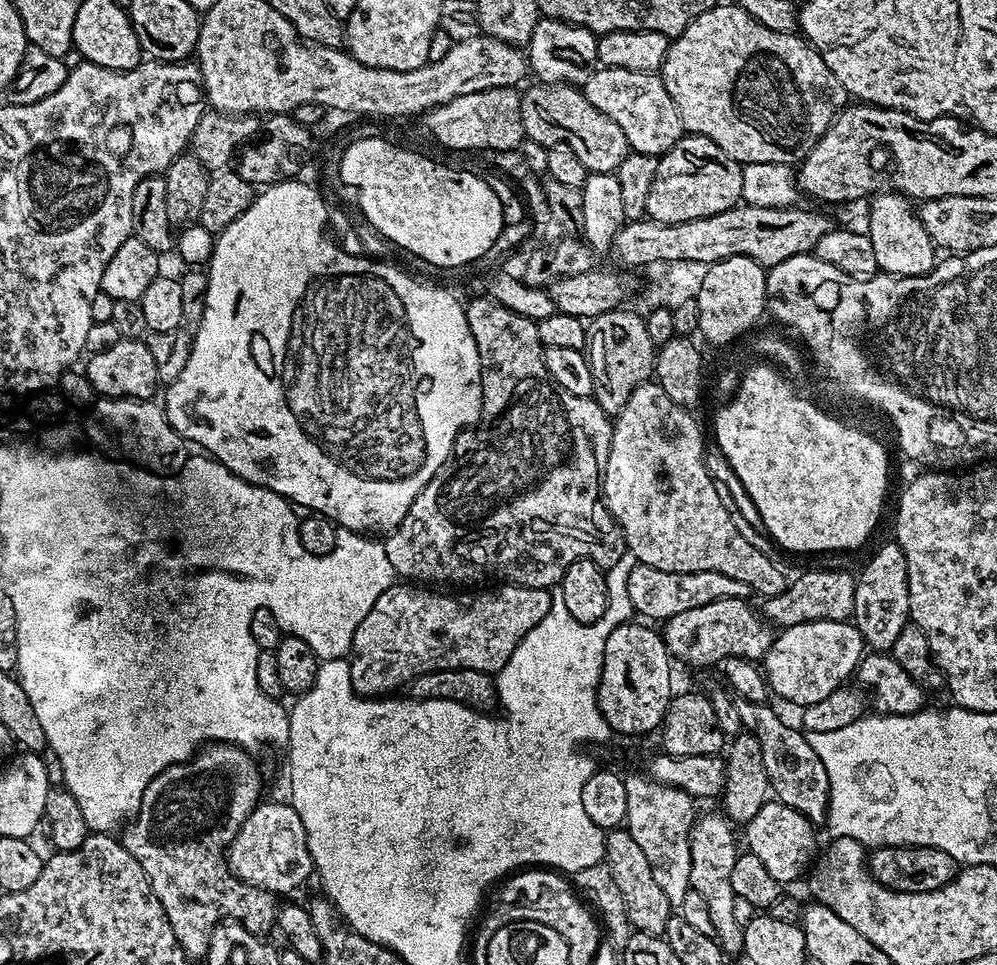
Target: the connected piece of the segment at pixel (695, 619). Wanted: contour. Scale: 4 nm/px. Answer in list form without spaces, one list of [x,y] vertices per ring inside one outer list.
[[[735,596],[722,598],[714,602],[706,602],[706,606],[694,606],[694,610],[682,610],[682,614],[674,614],[669,620],[663,621],[662,635],[664,644],[668,647],[668,655],[673,661],[684,664],[719,665],[721,660],[730,658],[746,658],[753,662],[763,661],[764,655],[774,643],[774,628],[764,619],[759,611],[756,612],[748,605],[747,599]]]

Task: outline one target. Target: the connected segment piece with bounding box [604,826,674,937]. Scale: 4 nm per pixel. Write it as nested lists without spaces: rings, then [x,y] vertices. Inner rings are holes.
[[[620,826],[607,833],[604,860],[610,866],[610,874],[614,874],[614,882],[618,886],[618,891],[622,893],[622,902],[628,904],[628,920],[633,929],[651,936],[663,937],[666,922],[674,914],[674,906],[658,886],[654,873],[650,871],[646,853],[638,846],[638,842],[634,842],[627,827]]]

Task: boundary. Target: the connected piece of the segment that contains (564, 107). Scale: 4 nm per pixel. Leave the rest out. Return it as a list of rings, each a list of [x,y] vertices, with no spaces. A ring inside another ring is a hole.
[[[539,82],[533,85],[533,88],[523,89],[520,98],[525,137],[545,146],[564,140],[566,146],[572,147],[578,153],[578,158],[582,158],[589,173],[615,173],[630,151],[626,134],[622,134],[618,122],[614,122],[614,118],[606,118],[606,114],[602,114],[598,106],[590,106],[579,87]]]

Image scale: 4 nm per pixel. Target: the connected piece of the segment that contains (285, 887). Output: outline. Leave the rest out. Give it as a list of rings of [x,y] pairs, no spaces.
[[[261,801],[239,828],[228,851],[232,874],[276,896],[290,894],[314,874],[305,827],[290,802]]]

